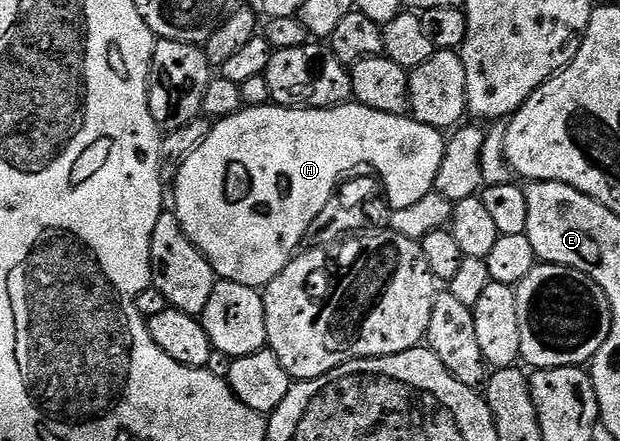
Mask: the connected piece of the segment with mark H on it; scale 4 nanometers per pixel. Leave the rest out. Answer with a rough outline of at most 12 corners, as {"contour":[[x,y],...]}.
{"contour":[[357,103],[215,120],[172,212],[261,290],[343,178],[434,192],[443,130]]}

